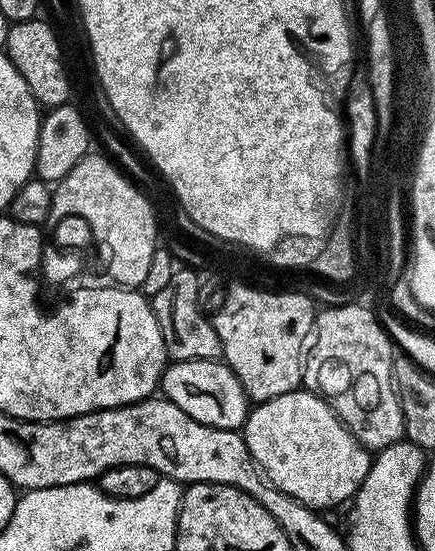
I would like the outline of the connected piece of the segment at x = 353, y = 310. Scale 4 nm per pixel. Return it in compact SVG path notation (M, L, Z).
M356 302L316 313L315 327L303 356L304 387L327 401L329 409L345 423L345 429L364 448L370 450L391 446L405 435L401 404L397 401L397 390L393 387L394 355L395 344L382 327L380 319L372 311L361 309Z

